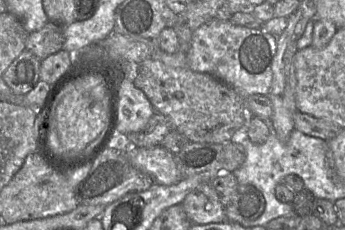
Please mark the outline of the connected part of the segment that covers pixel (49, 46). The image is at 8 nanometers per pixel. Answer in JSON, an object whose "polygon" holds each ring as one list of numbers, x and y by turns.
{"polygon":[[49,21,42,29,28,35,25,48,44,60,63,50,64,40,63,27]]}

